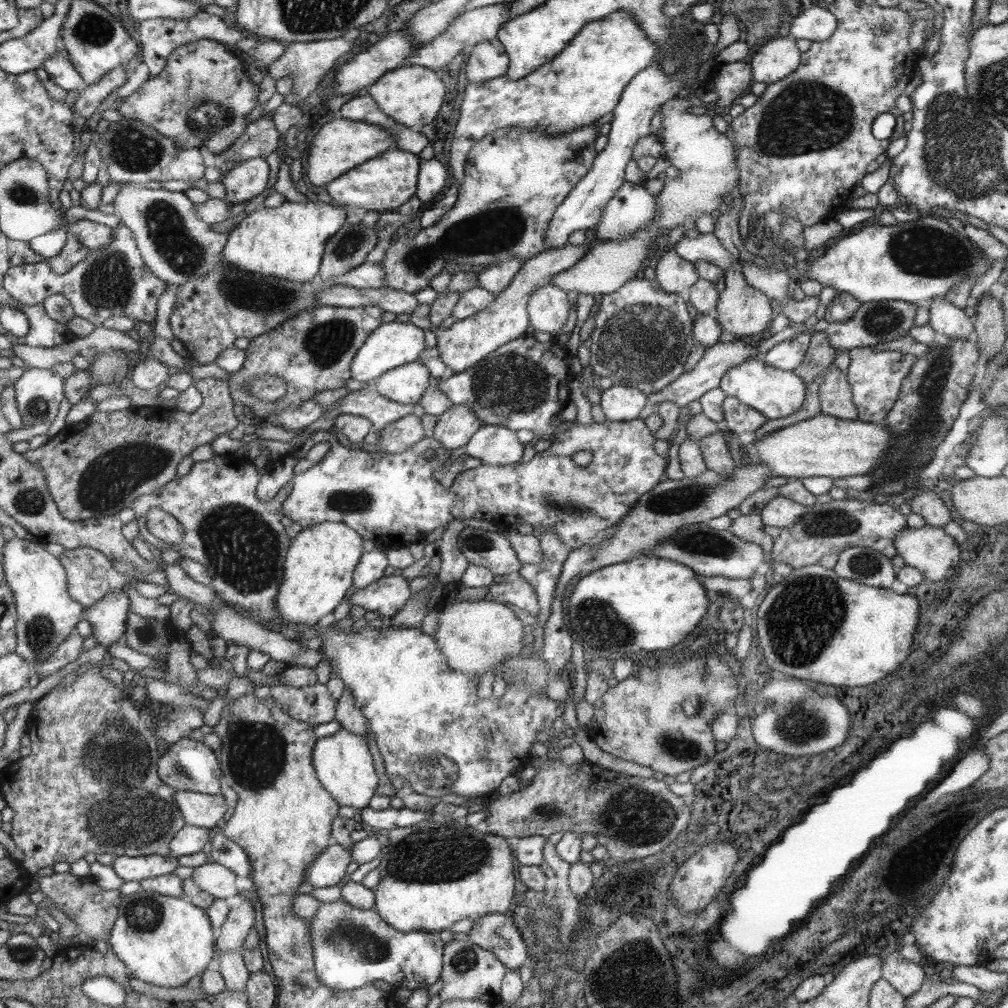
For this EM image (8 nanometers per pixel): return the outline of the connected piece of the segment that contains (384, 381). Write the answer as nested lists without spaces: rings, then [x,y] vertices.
[[[420,362],[387,371],[372,384],[375,392],[398,404],[416,404],[420,402],[426,390],[428,368]]]

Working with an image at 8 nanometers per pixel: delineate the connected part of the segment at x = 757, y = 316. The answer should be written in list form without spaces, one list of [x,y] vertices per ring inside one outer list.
[[[736,263],[736,266],[725,270],[725,287],[719,295],[717,321],[726,333],[736,337],[752,336],[764,332],[770,322],[772,322],[772,303],[771,297],[766,296],[760,289],[752,287],[743,275],[743,265]]]

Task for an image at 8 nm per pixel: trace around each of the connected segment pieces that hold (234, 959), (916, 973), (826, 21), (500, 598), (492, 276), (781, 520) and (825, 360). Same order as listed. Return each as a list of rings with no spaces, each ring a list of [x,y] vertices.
[[[241,950],[228,953],[218,952],[218,962],[214,968],[223,977],[226,989],[246,992],[246,982],[250,973],[246,969],[243,959]]]
[[[899,952],[892,953],[884,959],[882,979],[890,982],[906,998],[921,990],[927,980],[926,976],[921,963],[908,962]]]
[[[806,4],[805,11],[793,20],[790,36],[812,42],[824,41],[834,35],[836,30],[836,16],[833,16],[827,8]]]
[[[517,574],[505,578],[504,581],[492,583],[487,597],[500,604],[510,603],[524,608],[532,616],[540,614],[541,605],[535,587]]]
[[[510,258],[500,264],[488,266],[486,270],[478,269],[478,286],[497,297],[512,282],[522,266],[522,259]]]
[[[778,495],[770,500],[760,512],[763,524],[778,528],[788,528],[796,524],[808,510],[807,506],[798,504]]]
[[[815,332],[811,335],[809,347],[802,363],[796,369],[797,376],[800,376],[807,383],[812,384],[817,377],[824,375],[827,367],[834,365],[838,356],[836,348],[830,346],[830,340],[824,332]]]

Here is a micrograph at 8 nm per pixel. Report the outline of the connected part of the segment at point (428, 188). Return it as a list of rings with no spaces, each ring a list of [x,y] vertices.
[[[437,156],[430,160],[424,159],[418,180],[417,195],[422,204],[429,205],[430,200],[438,196],[438,193],[444,189],[446,180],[448,180],[448,170]]]

